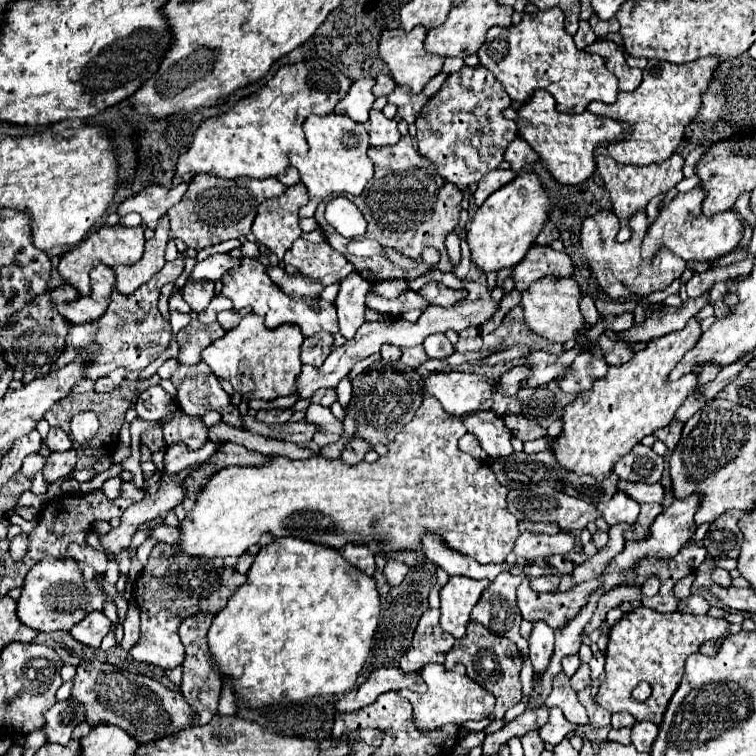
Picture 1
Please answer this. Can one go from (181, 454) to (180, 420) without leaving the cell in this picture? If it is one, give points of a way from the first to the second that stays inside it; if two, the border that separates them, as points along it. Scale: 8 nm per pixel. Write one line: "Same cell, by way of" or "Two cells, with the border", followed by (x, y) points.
Two cells, with the border (168, 446), (175, 445), (175, 443), (185, 442), (187, 444), (187, 447), (190, 447), (192, 450), (197, 450), (200, 449), (209, 440)

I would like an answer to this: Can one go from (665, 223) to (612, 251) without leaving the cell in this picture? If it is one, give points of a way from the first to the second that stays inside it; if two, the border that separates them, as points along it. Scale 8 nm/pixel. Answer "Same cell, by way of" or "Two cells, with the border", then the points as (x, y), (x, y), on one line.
Two cells, with the border (649, 225), (647, 234), (642, 242), (641, 255), (643, 259), (651, 260), (662, 248), (668, 248), (668, 252), (675, 253), (682, 260)

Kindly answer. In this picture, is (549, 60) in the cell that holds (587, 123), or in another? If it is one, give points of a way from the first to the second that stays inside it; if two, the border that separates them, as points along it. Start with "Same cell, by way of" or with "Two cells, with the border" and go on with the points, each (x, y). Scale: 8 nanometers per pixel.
Two cells, with the border (523, 103), (535, 91), (544, 89), (553, 95), (556, 101), (556, 108), (561, 113), (579, 114), (586, 110)

